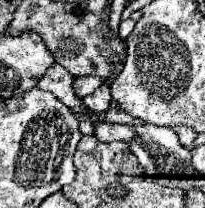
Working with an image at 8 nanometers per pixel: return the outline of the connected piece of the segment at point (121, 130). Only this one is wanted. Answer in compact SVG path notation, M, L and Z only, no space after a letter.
M99 122L95 126L95 138L103 140L103 142L113 142L113 140L131 142L135 138L135 130L133 130L133 126L127 126L127 124Z

